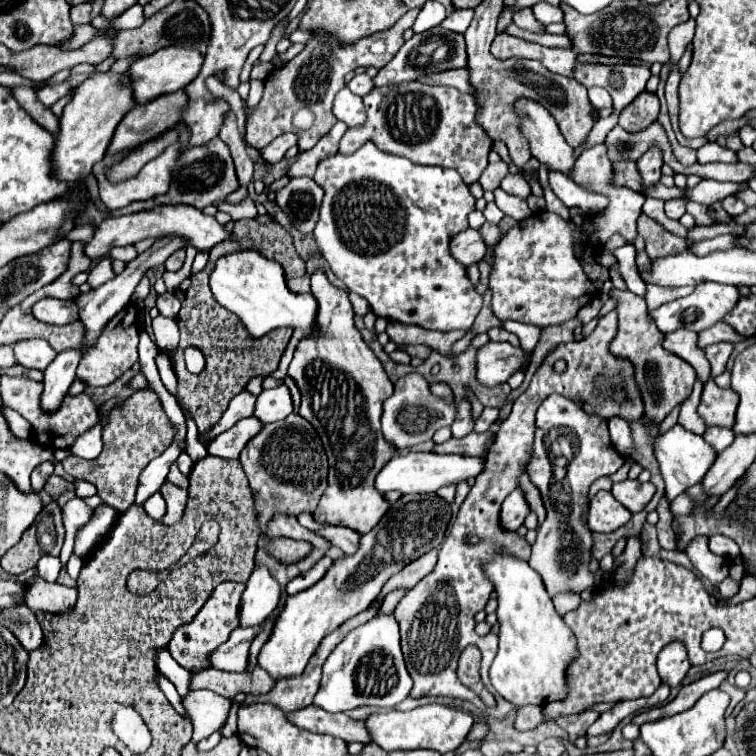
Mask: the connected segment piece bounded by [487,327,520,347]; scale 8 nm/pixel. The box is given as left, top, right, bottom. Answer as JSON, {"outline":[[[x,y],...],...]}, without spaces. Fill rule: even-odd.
{"outline":[[[502,327],[491,328],[487,332],[487,334],[488,334],[489,339],[491,341],[509,342],[513,346],[516,346],[516,347],[520,346],[520,342],[519,342],[518,337],[516,335],[514,335],[513,333],[506,331],[505,329],[502,329]]]}

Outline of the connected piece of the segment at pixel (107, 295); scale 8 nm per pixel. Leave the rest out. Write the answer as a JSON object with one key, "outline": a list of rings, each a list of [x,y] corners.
{"outline":[[[164,237],[164,239],[156,241],[148,251],[144,251],[142,255],[138,255],[134,261],[130,261],[130,263],[126,265],[126,269],[124,269],[120,275],[116,275],[112,281],[100,285],[98,289],[92,289],[90,293],[84,293],[84,295],[80,295],[80,297],[76,299],[78,309],[80,309],[80,321],[82,321],[84,327],[86,327],[86,343],[92,345],[92,343],[96,341],[96,337],[100,335],[100,329],[102,329],[118,311],[122,311],[122,309],[130,303],[130,297],[132,297],[134,287],[138,285],[140,277],[142,277],[148,269],[152,269],[152,267],[156,267],[156,265],[162,265],[162,263],[166,261],[166,257],[170,257],[170,255],[172,255],[176,249],[180,249],[180,247],[186,247],[184,241],[180,241],[180,237]]]}

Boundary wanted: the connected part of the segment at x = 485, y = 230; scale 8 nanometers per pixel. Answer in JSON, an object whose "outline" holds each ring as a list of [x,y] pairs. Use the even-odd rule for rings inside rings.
{"outline":[[[484,223],[480,229],[480,235],[484,239],[486,245],[496,245],[498,239],[500,239],[500,231],[498,231],[498,225],[492,225],[492,223]]]}

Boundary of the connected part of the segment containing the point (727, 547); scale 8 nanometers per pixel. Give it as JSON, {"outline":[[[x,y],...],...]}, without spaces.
{"outline":[[[716,534],[709,537],[709,549],[717,555],[728,557],[729,559],[738,560],[740,550],[738,545],[729,537],[721,534]]]}

